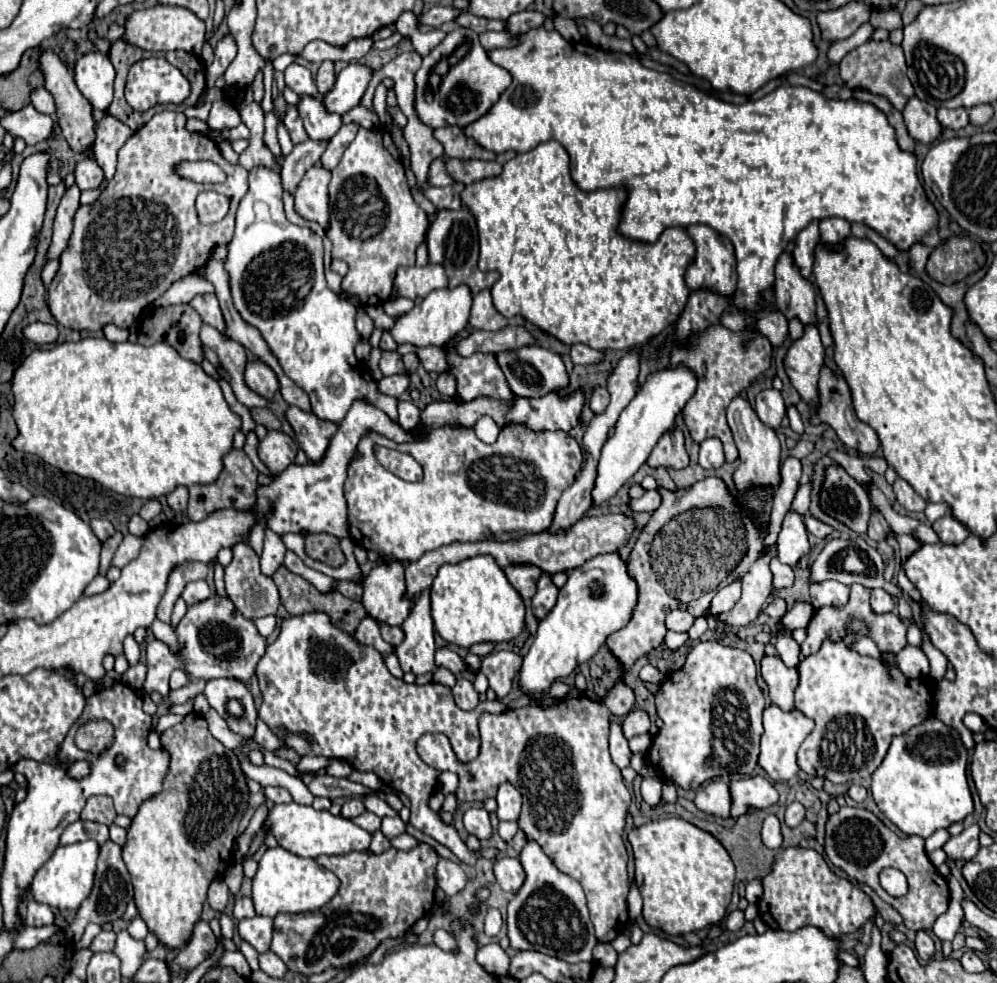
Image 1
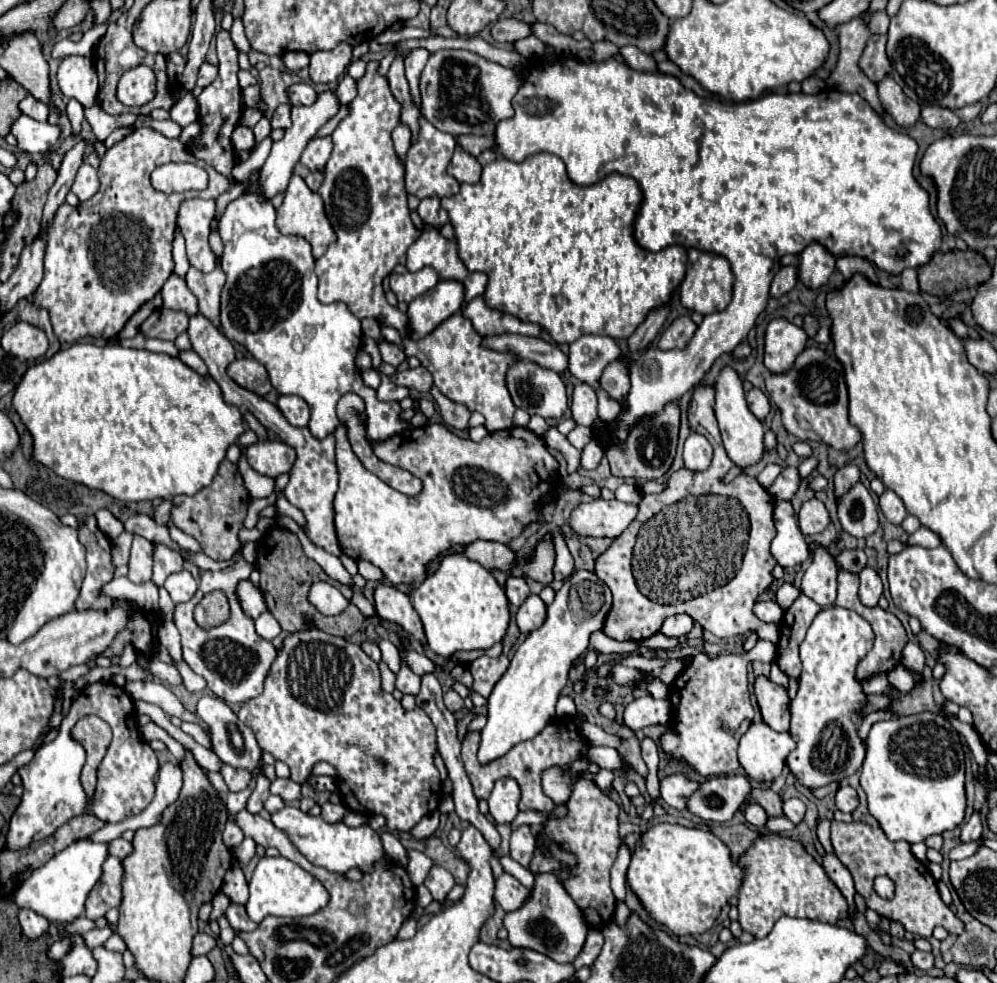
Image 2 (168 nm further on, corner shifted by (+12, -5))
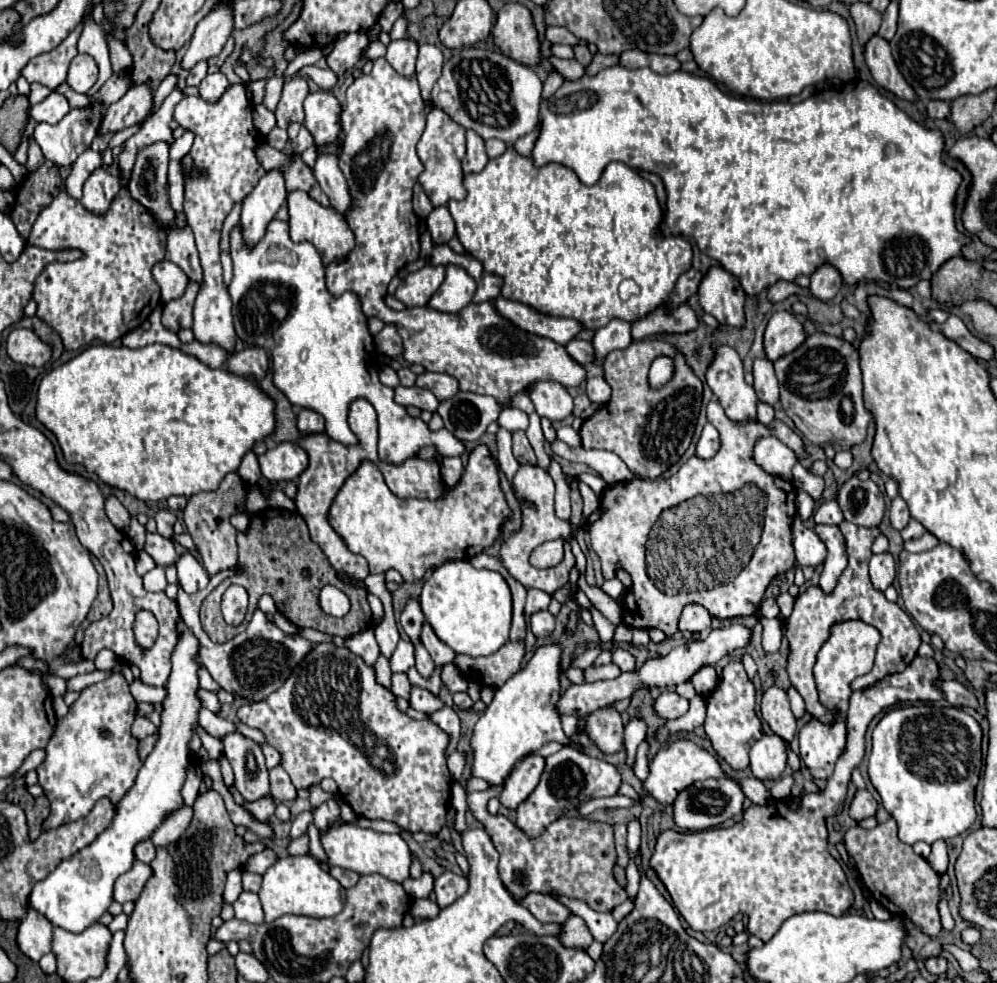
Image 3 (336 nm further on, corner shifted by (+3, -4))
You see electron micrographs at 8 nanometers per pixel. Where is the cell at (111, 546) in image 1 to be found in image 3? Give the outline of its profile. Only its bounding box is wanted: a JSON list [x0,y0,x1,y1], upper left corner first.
[105,496,131,534]

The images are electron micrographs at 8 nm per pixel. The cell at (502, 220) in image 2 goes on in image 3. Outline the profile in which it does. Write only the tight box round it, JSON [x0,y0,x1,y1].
[447,148,693,330]

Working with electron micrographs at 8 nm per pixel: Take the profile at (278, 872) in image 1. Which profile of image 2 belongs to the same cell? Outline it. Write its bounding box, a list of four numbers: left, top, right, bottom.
[246,857,330,923]

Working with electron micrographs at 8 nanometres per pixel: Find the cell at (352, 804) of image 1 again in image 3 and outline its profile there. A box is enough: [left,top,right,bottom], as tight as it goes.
[313,800,341,830]

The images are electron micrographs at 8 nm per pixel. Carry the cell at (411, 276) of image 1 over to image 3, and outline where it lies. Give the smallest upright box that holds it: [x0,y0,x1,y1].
[395,266,443,306]

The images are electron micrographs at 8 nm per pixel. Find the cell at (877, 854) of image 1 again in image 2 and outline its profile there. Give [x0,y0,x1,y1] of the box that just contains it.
[832,821,964,939]

